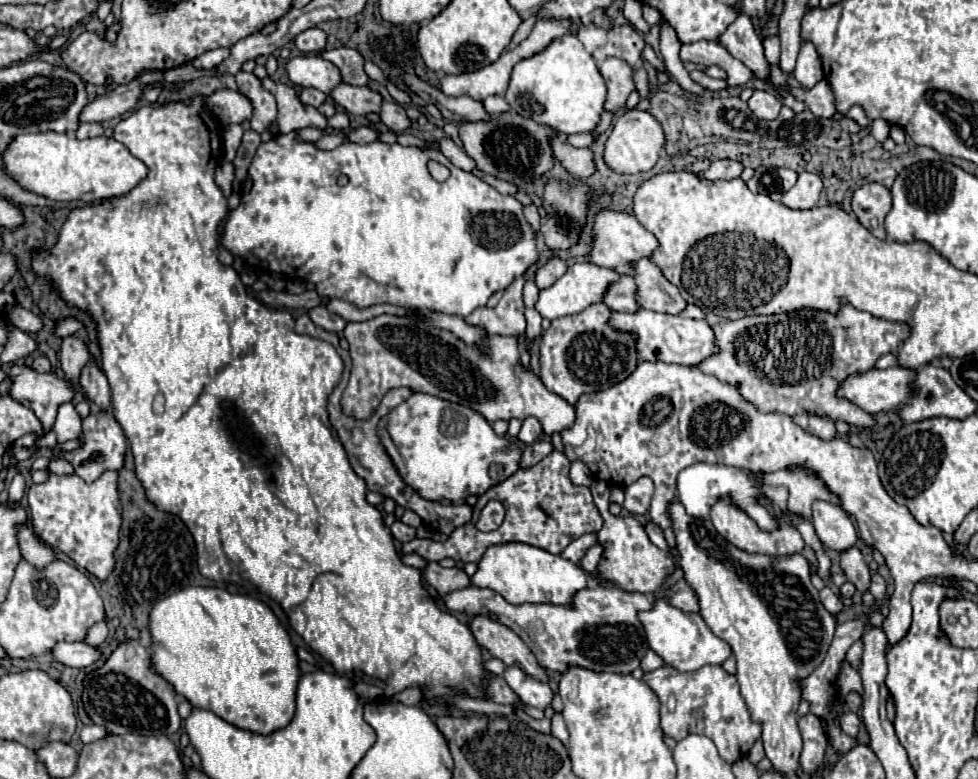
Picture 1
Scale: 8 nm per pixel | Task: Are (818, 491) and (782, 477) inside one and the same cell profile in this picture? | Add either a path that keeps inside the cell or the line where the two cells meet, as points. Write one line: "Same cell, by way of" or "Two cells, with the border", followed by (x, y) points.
Same cell, by way of (800, 486)

